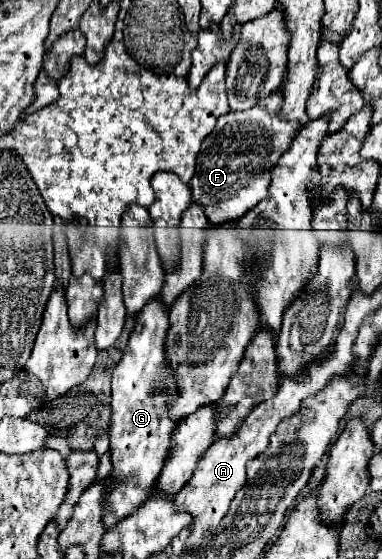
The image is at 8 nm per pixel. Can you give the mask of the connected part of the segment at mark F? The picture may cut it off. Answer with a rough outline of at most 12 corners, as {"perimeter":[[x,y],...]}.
{"perimeter":[[283,87],[217,119],[191,195],[211,225],[237,221],[269,193],[299,131]]}

